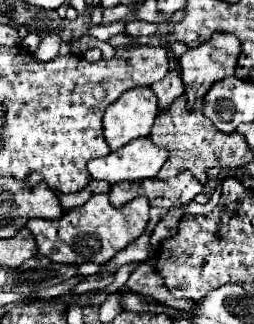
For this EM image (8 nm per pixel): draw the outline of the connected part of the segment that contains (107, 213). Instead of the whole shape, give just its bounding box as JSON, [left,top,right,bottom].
[25,193,149,265]

